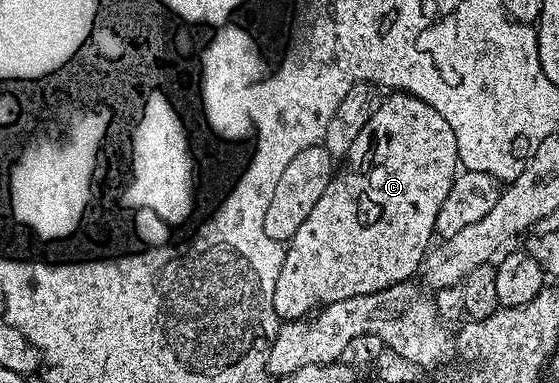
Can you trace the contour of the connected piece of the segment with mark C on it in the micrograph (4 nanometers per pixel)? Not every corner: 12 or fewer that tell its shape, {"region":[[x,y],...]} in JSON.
{"region":[[397,90],[285,245],[279,321],[405,284],[460,171]]}

